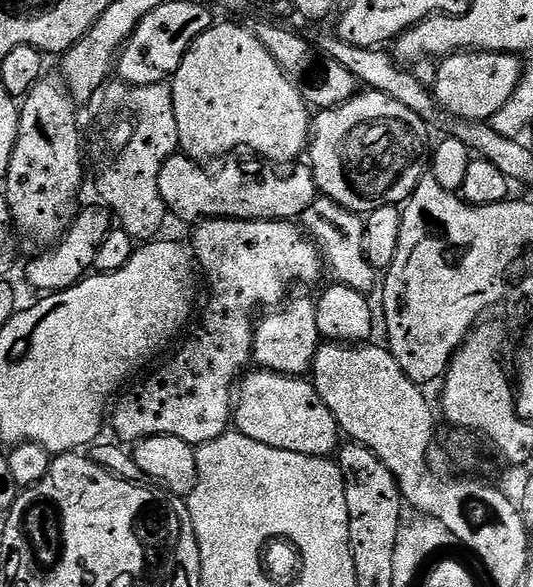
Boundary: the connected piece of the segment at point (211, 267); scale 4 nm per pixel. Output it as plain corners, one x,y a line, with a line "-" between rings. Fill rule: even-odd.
208,219
196,227
199,228
189,247
198,266
199,263
203,266
203,275
211,286
211,300
203,311
199,328
184,341
183,348
160,371
153,372
144,383
136,385
135,391
129,392
119,404
114,404
115,416
112,419
110,416
109,423
115,426
116,433
120,435
118,438
124,444
134,445
154,435
168,435
198,445
226,435
233,423
233,388
253,363
251,350
255,336
255,310
258,307
274,308
284,302
294,283
315,283
325,275
319,248
302,226
294,222
277,219

